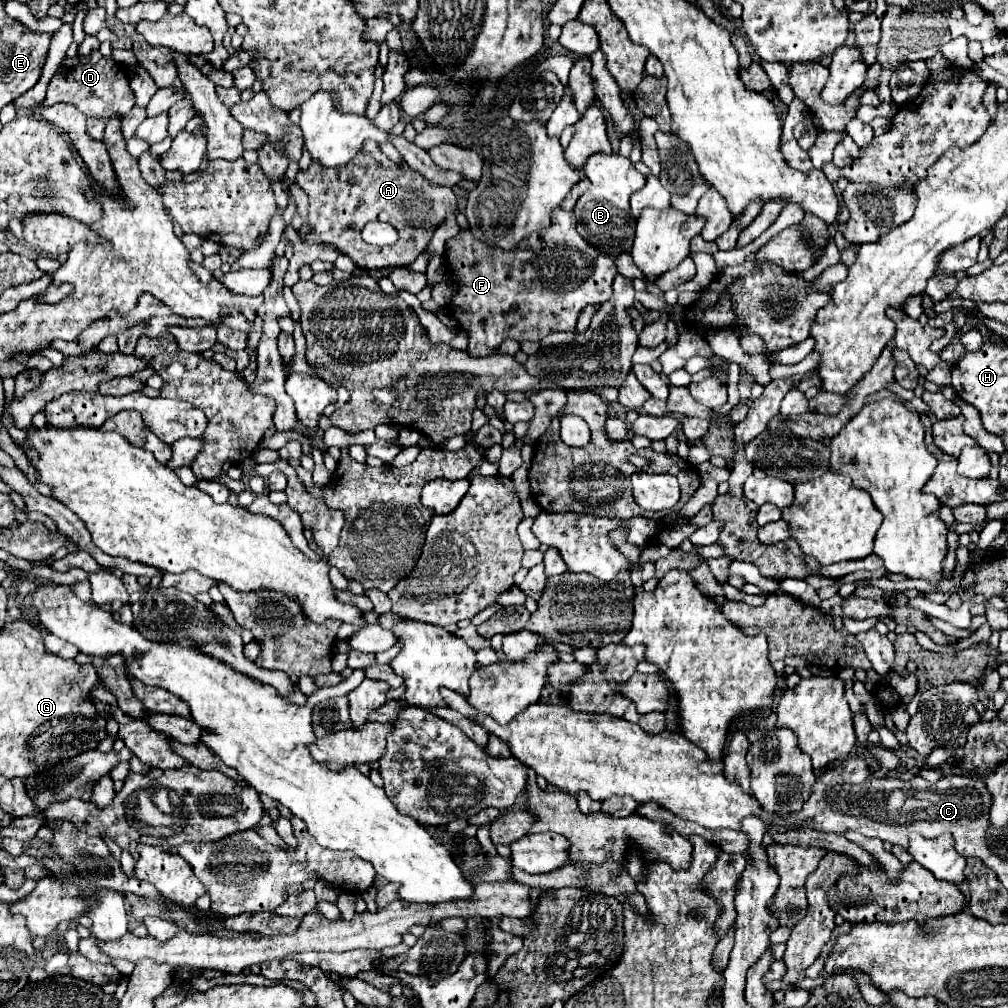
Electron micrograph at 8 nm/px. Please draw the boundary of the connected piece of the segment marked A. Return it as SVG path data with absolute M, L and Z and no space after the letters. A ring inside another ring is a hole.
M368 140L362 146L362 152L358 156L354 156L354 160L350 160L350 164L346 164L344 168L322 168L322 164L310 164L306 170L300 170L296 174L296 182L300 184L300 188L308 194L310 200L310 212L308 212L308 232L304 242L306 244L328 244L334 246L340 254L350 256L350 260L362 268L362 270L380 270L386 266L406 266L412 264L428 246L430 236L434 234L434 230L438 228L438 224L450 216L456 214L458 204L456 204L456 196L450 188L432 188L428 184L426 178L422 178L418 172L410 170L406 164L394 164L382 150L378 144L374 144L372 140ZM370 220L380 220L380 222L390 222L400 238L394 246L370 246L362 240L360 232L366 226L366 222Z

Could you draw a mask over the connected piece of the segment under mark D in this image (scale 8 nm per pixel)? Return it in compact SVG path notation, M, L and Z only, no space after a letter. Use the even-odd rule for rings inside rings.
M90 52L90 56L76 56L72 60L64 58L60 70L52 76L44 104L50 106L58 102L74 104L80 112L84 112L88 118L88 136L94 140L102 140L108 118L114 114L130 112L130 108L136 104L136 98L130 88L128 68L110 58L104 58L100 52Z

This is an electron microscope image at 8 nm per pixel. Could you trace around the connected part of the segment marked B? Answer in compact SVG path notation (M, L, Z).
M596 152L584 164L584 174L590 180L590 188L578 198L574 214L578 218L578 234L588 240L596 250L610 256L618 256L632 248L634 240L634 218L630 214L630 196L646 184L644 174L640 174L634 164L620 154Z

